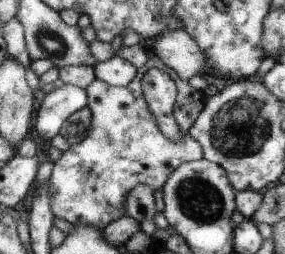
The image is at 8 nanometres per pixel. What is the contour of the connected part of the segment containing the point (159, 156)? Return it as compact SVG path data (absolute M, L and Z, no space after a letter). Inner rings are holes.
M148 52L148 59L142 67L137 69L137 76L125 86L107 85L102 80L94 80L87 89L88 107L91 109L91 128L86 139L80 143L72 145L63 152L61 158L56 161L51 176L53 181L53 210L57 217L65 219L72 225L94 226L98 230L103 230L106 225L122 217L124 213L123 203L126 196L136 188L138 184L146 184L156 190L164 187L166 180L186 162L201 160L205 157L201 142L189 134L189 129L201 115L206 97L202 90L195 90L188 82L185 82L173 69L170 69L162 61L158 54ZM152 68L165 71L172 77L177 85L177 98L173 107L173 114L184 134L180 141L168 139L158 127L158 122L152 110L147 106L142 89L144 74Z

